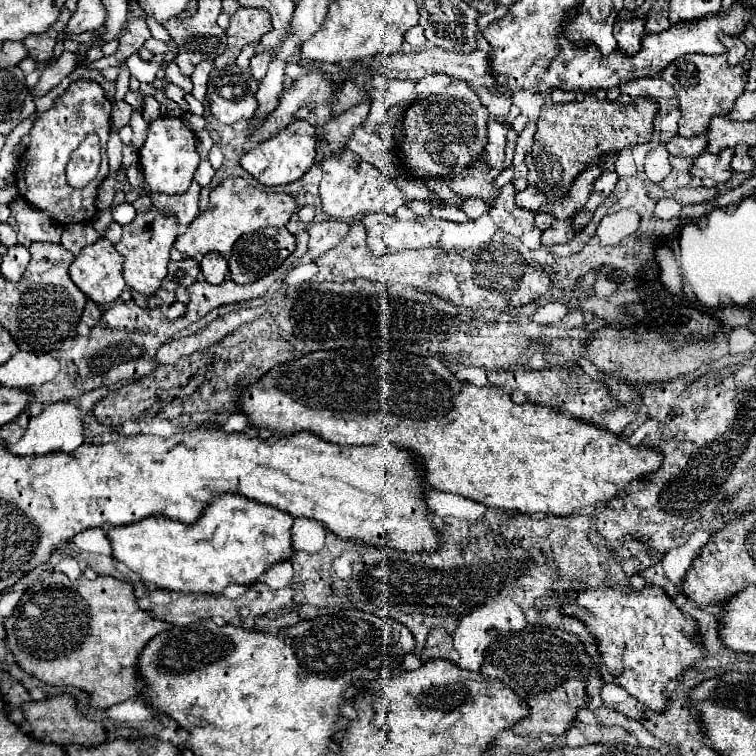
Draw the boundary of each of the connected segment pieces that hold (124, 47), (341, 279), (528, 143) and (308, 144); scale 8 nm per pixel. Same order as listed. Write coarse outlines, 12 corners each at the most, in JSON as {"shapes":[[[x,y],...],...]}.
{"shapes":[[[132,19],[116,53],[84,65],[100,71],[124,63],[150,39],[146,19]],[[350,225],[338,247],[315,260],[318,282],[366,279],[366,227]],[[528,123],[516,141],[512,165],[524,163],[532,149],[536,123]],[[292,121],[242,155],[262,185],[298,181],[316,161],[316,127]]]}

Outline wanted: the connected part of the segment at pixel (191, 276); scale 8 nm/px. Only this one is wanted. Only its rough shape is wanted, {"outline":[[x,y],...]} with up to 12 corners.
{"outline":[[196,259],[168,265],[168,279],[192,285],[200,275]]}

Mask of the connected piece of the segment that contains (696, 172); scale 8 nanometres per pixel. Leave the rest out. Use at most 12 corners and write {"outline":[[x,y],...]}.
{"outline":[[734,149],[716,155],[704,151],[690,173],[704,187],[716,187],[732,177]]}

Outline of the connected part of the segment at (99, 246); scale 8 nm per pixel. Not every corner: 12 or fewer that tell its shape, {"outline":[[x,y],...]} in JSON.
{"outline":[[106,239],[86,245],[70,279],[96,305],[126,289],[122,255]]}

